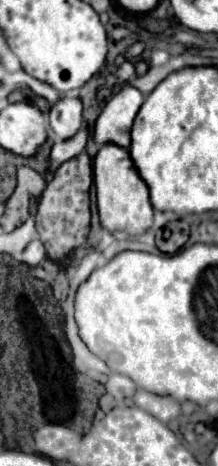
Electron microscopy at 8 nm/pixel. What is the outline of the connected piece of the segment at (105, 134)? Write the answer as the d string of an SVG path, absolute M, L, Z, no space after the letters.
M130 83L122 85L106 103L102 115L94 123L94 141L98 145L116 143L124 149L130 147L130 129L136 113L144 103L144 93Z

